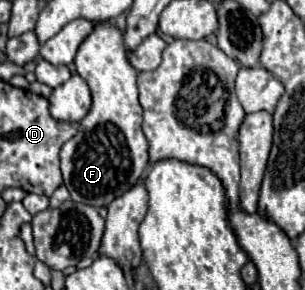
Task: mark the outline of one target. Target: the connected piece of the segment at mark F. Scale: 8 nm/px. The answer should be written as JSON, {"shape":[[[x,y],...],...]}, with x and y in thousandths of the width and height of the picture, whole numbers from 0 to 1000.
{"shape":[[[328,79],[262,155],[249,203],[243,203],[256,259],[289,286],[302,321],[302,369],[289,397],[262,417],[256,459],[216,486],[197,514],[197,583],[210,610],[210,638],[230,659],[230,679],[249,700],[282,700],[315,721],[354,714],[374,679],[393,679],[420,652],[439,645],[472,610],[479,576],[492,569],[492,534],[479,528],[485,486],[466,459],[466,362],[452,348],[452,307],[446,307],[446,266],[452,245],[420,217],[413,169],[393,107],[367,79]]]}

